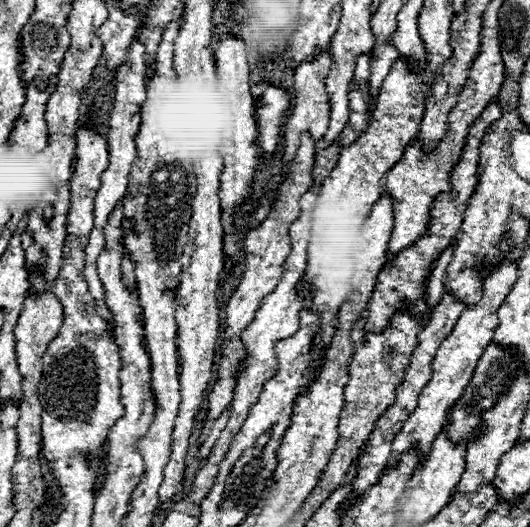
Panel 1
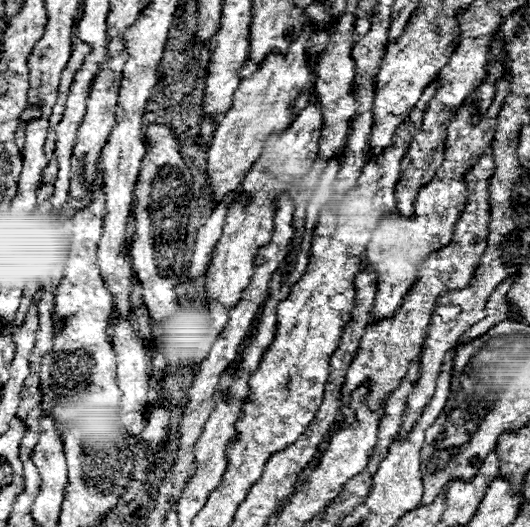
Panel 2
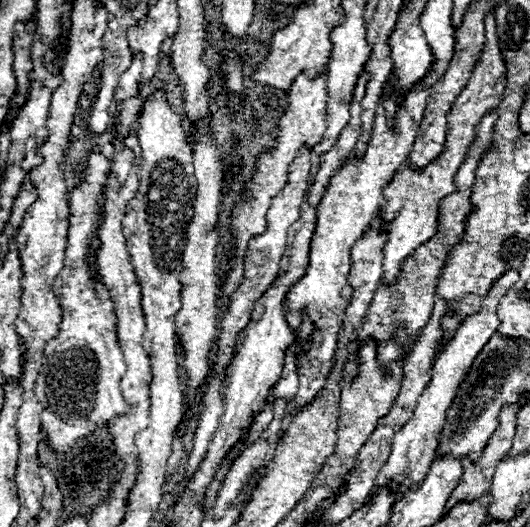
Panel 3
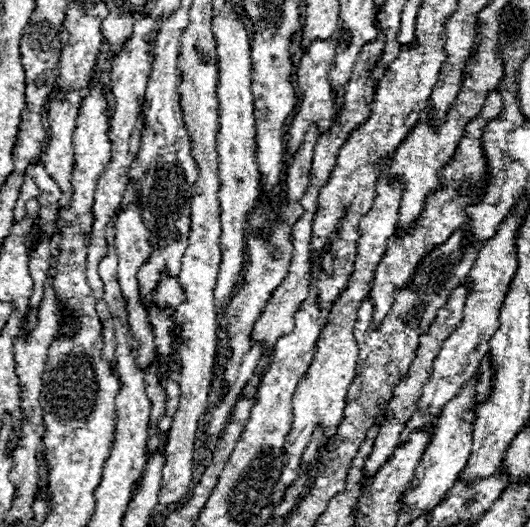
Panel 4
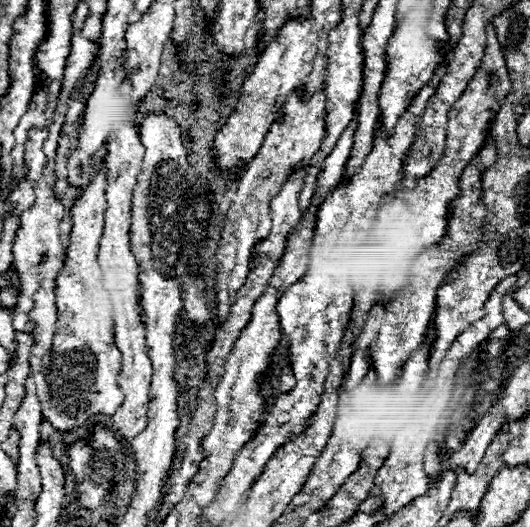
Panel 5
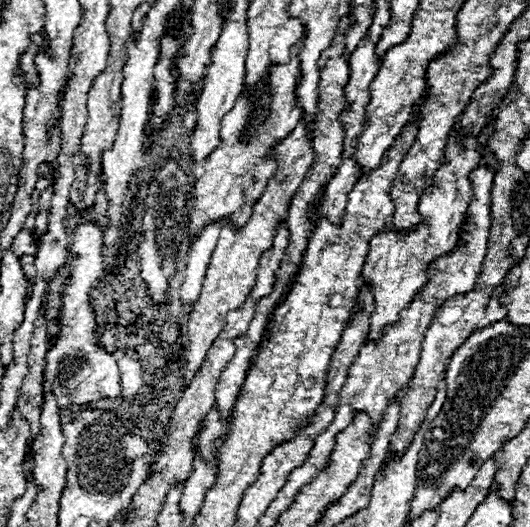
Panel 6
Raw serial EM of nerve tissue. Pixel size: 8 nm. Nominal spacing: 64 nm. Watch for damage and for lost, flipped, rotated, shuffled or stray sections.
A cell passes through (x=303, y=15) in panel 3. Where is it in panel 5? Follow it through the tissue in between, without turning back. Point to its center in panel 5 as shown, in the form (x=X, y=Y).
(x=295, y=59)

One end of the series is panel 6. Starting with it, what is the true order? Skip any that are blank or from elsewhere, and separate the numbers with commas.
6, 2, 5, 3, 1, 4

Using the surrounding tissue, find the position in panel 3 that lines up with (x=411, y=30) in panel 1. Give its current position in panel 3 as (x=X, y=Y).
(x=411, y=30)

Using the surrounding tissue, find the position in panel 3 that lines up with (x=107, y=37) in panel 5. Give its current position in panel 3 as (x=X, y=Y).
(x=107, y=37)

